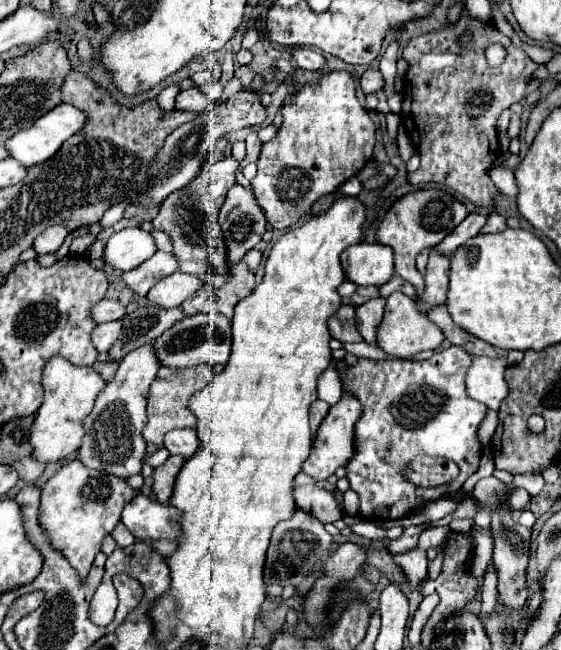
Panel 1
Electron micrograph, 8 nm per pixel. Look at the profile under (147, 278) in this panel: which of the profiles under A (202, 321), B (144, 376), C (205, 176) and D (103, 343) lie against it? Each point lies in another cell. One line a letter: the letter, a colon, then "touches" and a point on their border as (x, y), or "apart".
A: apart
B: apart
C: touches (176, 260)
D: apart

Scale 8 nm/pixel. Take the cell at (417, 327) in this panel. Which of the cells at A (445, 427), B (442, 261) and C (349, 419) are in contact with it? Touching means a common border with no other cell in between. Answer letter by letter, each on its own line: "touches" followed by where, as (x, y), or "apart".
A: touches (401, 359)
B: touches (419, 308)
C: apart

